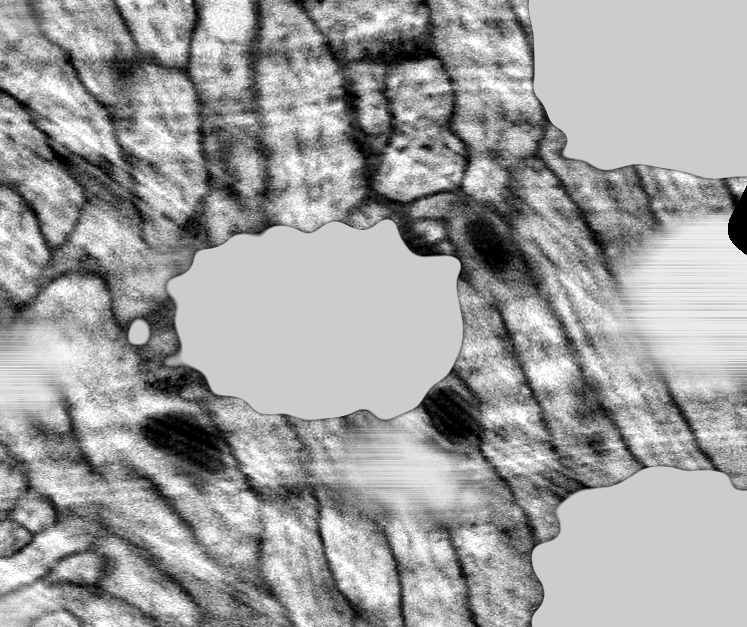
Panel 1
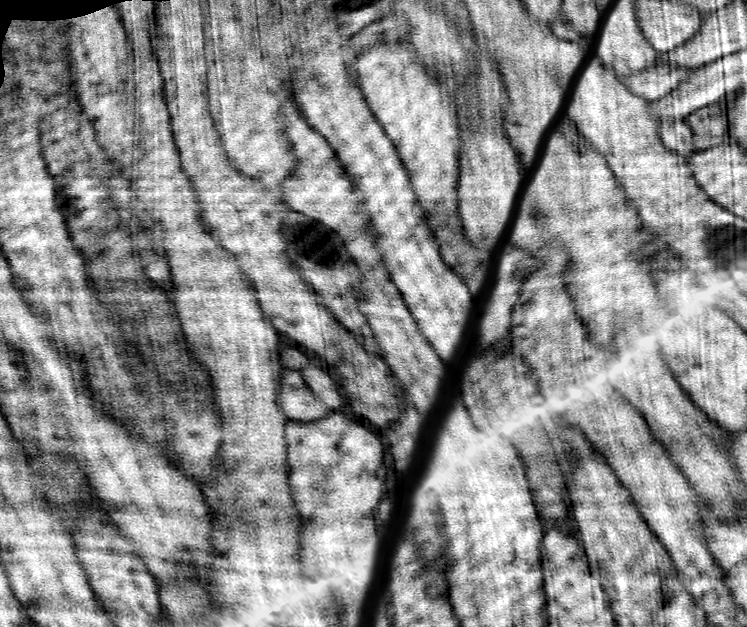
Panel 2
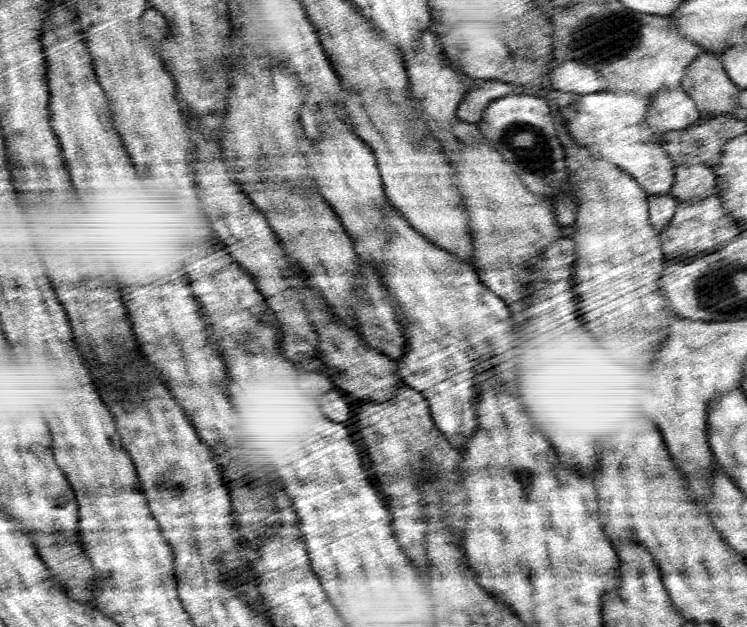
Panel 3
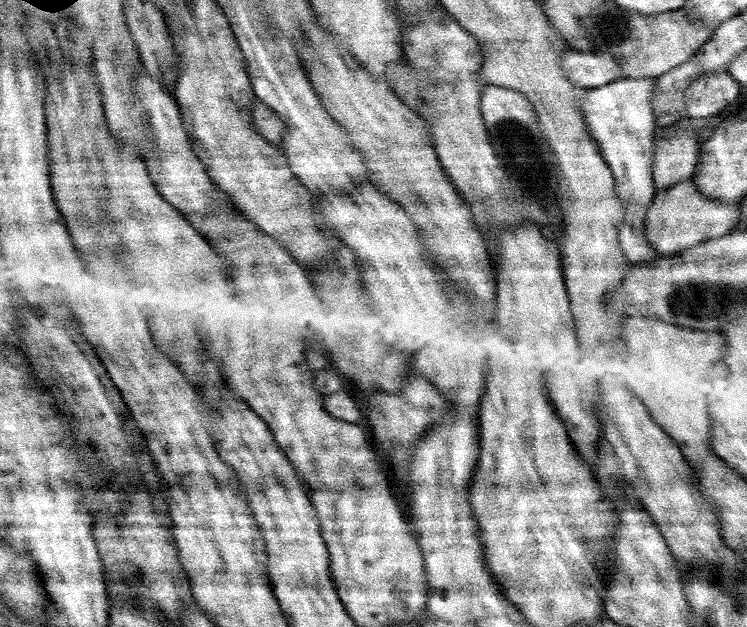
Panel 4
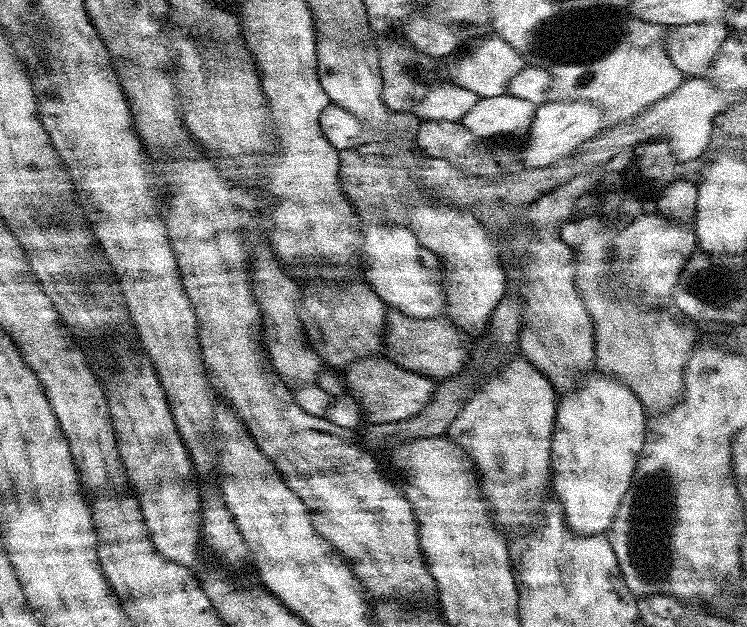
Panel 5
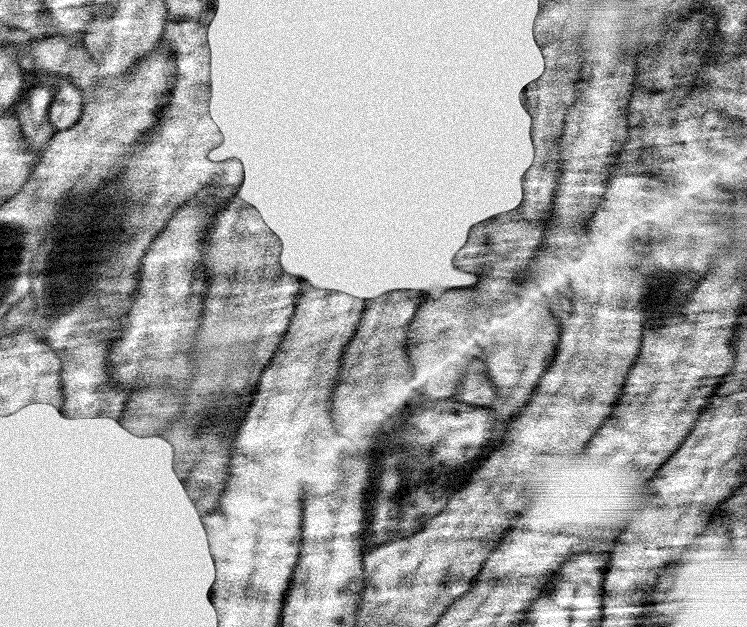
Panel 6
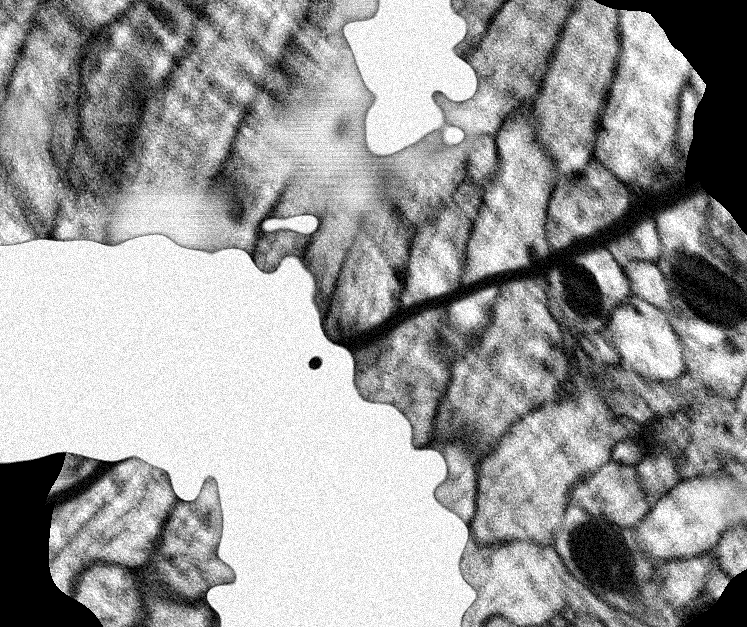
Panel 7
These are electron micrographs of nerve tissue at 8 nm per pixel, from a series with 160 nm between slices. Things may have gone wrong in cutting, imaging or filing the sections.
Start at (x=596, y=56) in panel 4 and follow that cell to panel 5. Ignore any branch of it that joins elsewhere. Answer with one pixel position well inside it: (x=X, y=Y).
(x=528, y=83)

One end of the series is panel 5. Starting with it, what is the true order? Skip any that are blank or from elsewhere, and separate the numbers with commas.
5, 7, 3, 4, 1, 2, 6

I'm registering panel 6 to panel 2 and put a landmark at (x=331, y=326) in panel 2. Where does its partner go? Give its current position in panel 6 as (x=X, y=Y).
(x=450, y=305)

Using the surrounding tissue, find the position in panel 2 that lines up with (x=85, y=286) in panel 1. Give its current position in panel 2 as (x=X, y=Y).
(x=606, y=347)

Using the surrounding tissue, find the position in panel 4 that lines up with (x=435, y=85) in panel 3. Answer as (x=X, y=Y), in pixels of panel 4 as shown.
(x=410, y=81)

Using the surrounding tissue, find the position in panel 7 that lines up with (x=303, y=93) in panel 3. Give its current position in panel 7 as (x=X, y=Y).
(x=487, y=122)

